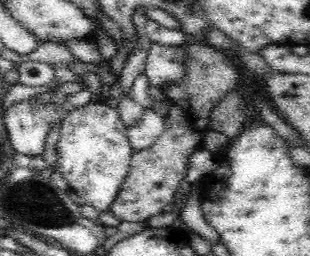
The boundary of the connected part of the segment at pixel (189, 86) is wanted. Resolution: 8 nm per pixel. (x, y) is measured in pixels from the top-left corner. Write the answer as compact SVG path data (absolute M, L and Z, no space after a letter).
M193 40L180 47L188 53L188 59L184 61L186 77L182 83L158 87L165 94L165 103L171 108L164 117L165 129L157 142L132 156L122 191L118 192L111 205L112 213L121 221L146 222L162 212L165 205L174 203L174 193L180 188L180 181L187 176L188 157L201 148L200 141L207 130L212 108L228 91L241 87L238 64L230 55Z

